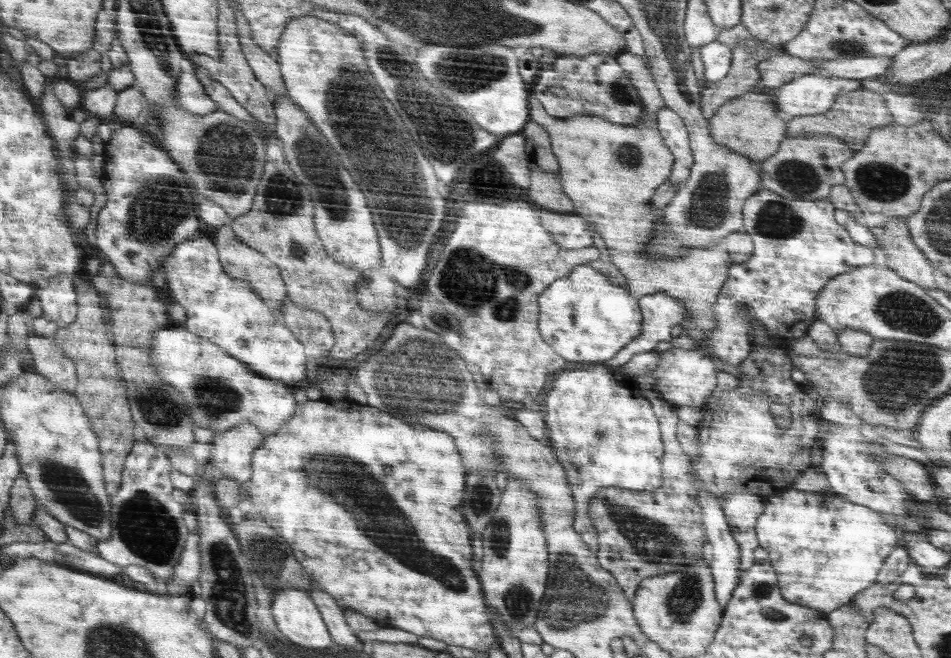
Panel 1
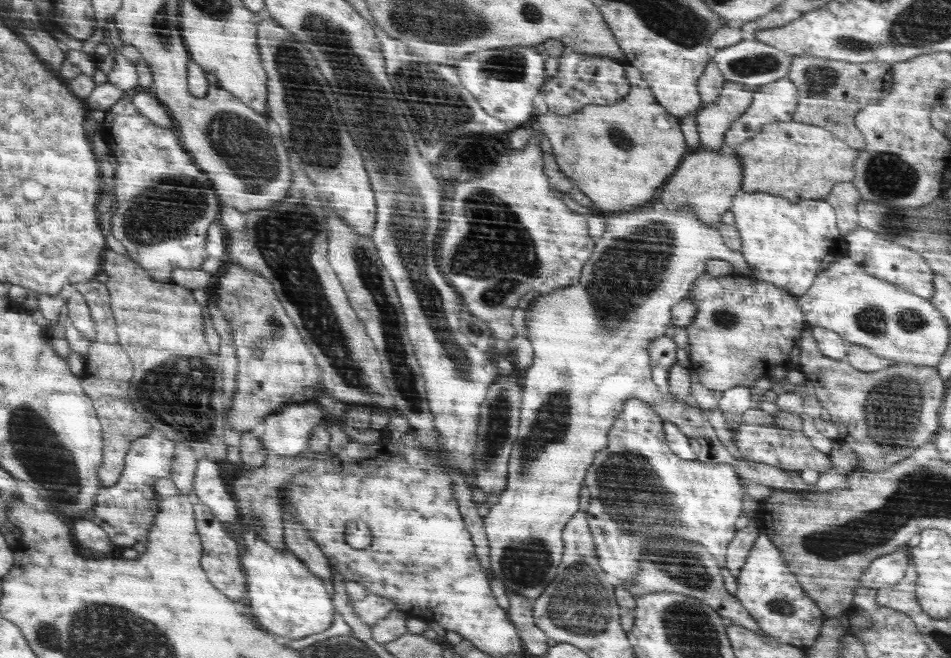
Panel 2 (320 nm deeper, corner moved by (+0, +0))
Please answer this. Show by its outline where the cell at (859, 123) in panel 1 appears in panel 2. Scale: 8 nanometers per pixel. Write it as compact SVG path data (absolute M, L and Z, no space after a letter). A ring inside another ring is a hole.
M799 54L796 56L791 56L791 71L787 75L787 78L792 80L799 89L799 102L798 108L795 110L794 120L798 122L808 123L814 126L824 127L824 130L831 131L831 134L842 139L847 146L854 147L855 149L862 150L864 147L867 146L867 142L864 139L862 131L855 125L855 117L858 116L858 111L862 110L865 106L872 104L872 102L877 102L880 99L883 99L889 93L891 89L890 85L893 83L890 80L892 76L891 65L886 64L886 62L864 62L864 64L856 64L854 62L845 62L845 61L837 61L834 59L824 58L824 57L817 57L811 54Z

